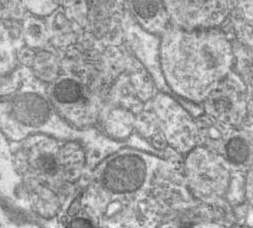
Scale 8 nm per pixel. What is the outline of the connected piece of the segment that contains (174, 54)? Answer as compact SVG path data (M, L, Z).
M168 25L160 39L161 68L168 85L178 97L203 103L216 85L234 69L232 40L219 28L186 31Z

